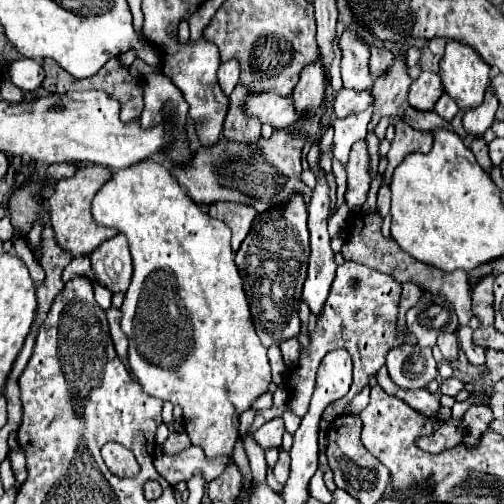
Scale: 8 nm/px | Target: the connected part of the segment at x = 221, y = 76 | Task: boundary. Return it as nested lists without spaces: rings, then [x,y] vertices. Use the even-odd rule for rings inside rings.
[[[236,59],[220,65],[220,69],[218,69],[218,81],[220,81],[220,87],[222,87],[222,91],[224,91],[226,97],[230,97],[232,89],[238,85],[238,75],[240,75],[240,65],[236,63]]]

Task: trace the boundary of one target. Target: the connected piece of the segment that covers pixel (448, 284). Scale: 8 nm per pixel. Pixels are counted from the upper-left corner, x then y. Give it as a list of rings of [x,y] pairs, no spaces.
[[[354,213],[348,239],[342,245],[344,259],[346,261],[356,261],[356,263],[368,265],[368,267],[372,267],[372,269],[376,269],[380,273],[386,273],[386,275],[394,277],[398,283],[410,281],[410,283],[416,283],[420,289],[426,289],[430,293],[436,293],[436,295],[446,297],[454,305],[456,315],[460,319],[460,325],[468,325],[470,319],[474,317],[472,307],[470,307],[472,287],[470,287],[470,281],[468,281],[468,273],[466,271],[446,273],[446,271],[440,271],[440,269],[436,269],[432,265],[420,263],[418,259],[408,257],[408,253],[400,251],[400,247],[398,247],[398,243],[394,239],[384,239],[382,237],[380,227],[382,227],[382,217],[378,213],[370,213],[370,215],[368,213]]]

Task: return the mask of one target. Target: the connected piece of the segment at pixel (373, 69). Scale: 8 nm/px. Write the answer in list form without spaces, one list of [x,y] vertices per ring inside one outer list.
[[[370,49],[370,73],[374,77],[382,77],[384,73],[388,73],[388,69],[394,65],[396,57],[390,51],[382,51],[382,49]]]

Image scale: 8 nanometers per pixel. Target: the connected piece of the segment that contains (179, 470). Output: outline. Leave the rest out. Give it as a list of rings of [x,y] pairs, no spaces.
[[[194,445],[174,456],[156,454],[154,466],[158,473],[173,486],[181,481],[188,482],[196,471],[202,473],[207,483],[216,479],[224,471],[220,463],[212,463],[212,459],[208,459],[203,450]]]

